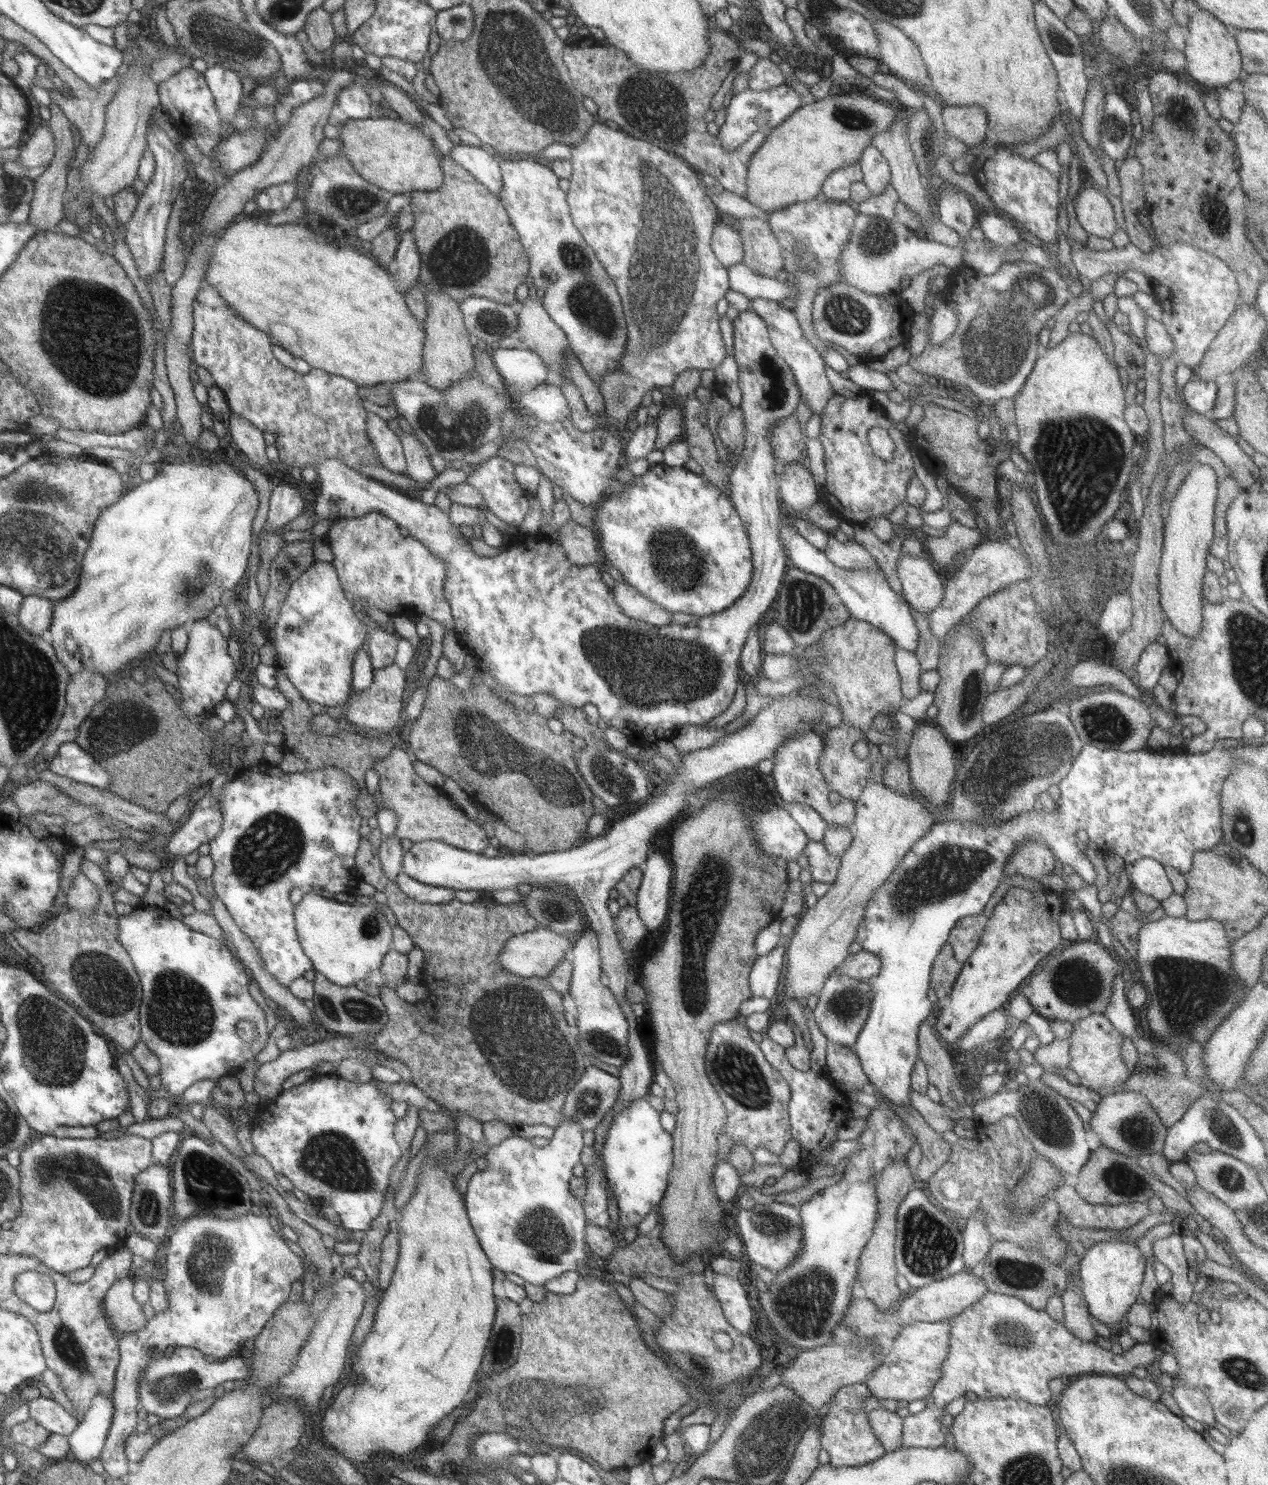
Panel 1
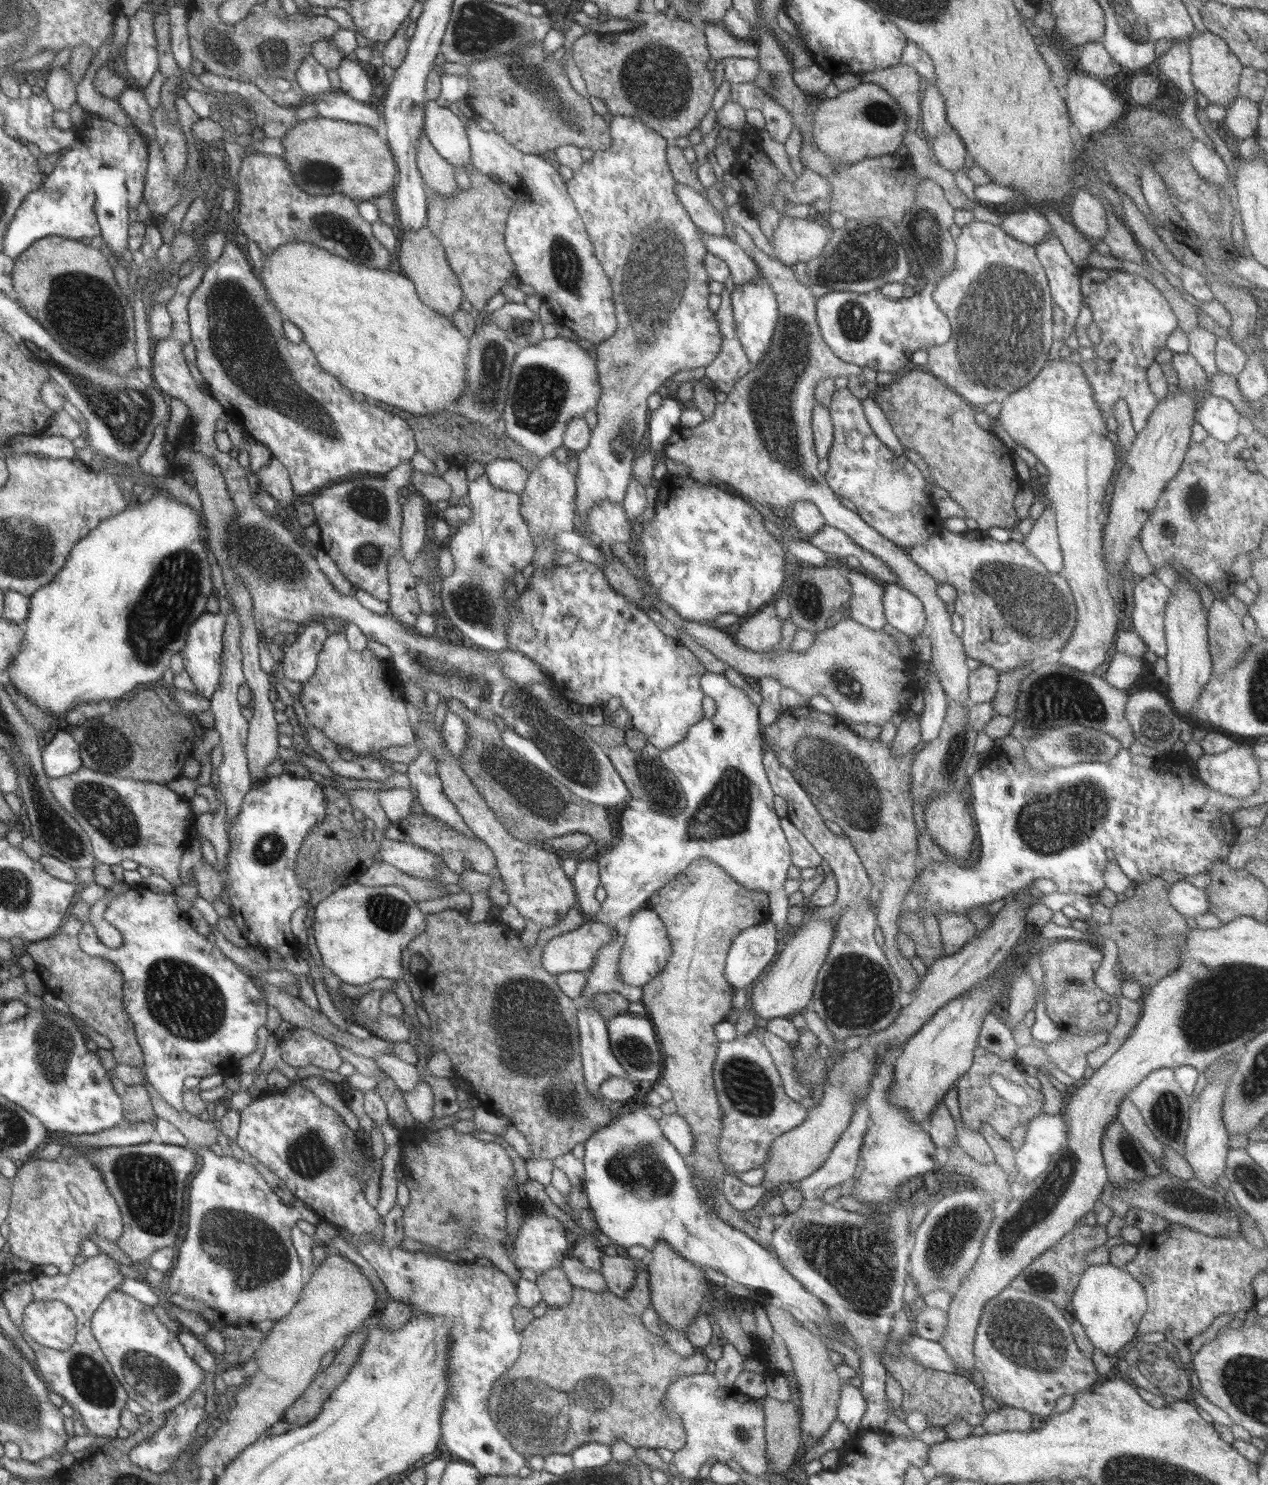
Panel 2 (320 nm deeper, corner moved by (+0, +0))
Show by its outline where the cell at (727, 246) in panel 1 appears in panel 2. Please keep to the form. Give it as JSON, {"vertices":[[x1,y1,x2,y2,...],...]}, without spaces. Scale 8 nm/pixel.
{"vertices":[[676,182,676,188,674,189,698,228,711,235,726,236,722,212,708,198,703,197,698,191,680,182]]}

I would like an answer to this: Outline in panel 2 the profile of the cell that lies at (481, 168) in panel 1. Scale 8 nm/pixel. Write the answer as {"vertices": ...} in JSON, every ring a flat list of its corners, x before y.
{"vertices":[[427,101,424,118,423,132,440,156,458,168,471,164,471,143,458,115,436,101]]}

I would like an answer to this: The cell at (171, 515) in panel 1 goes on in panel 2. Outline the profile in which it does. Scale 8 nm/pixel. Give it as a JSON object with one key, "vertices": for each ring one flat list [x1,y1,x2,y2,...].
{"vertices":[[160,490,155,492,150,501,143,504,135,502,120,514,104,519,86,538,75,544,67,562,55,579,30,597,29,613,23,622,25,643,8,666,11,672,9,678,14,687,19,689,23,696,35,701,40,708,60,718,61,714,71,711,77,704,86,704,90,700,114,700,140,685,155,683,162,679,162,674,170,668,170,658,183,650,184,644,187,644,184,640,188,626,192,626,196,619,206,612,206,598,212,594,213,580,210,580,212,564,210,557,207,556,206,544,200,539,202,530,202,516,199,516,198,509,183,504,182,501]]}

